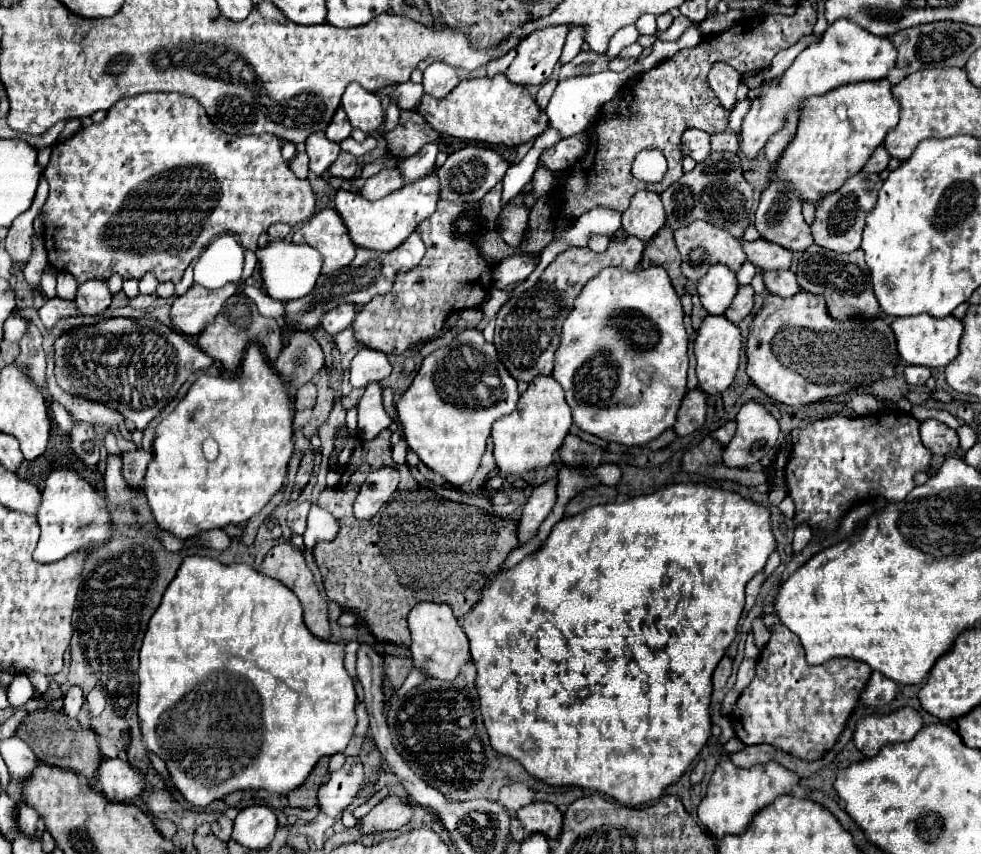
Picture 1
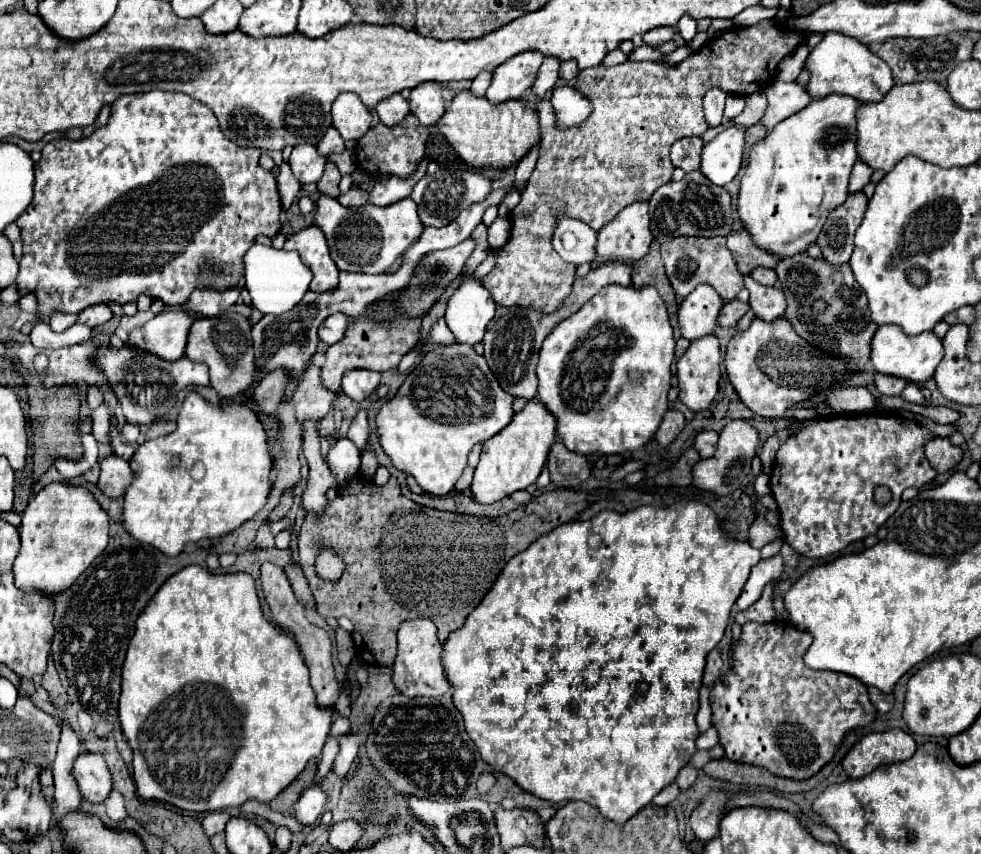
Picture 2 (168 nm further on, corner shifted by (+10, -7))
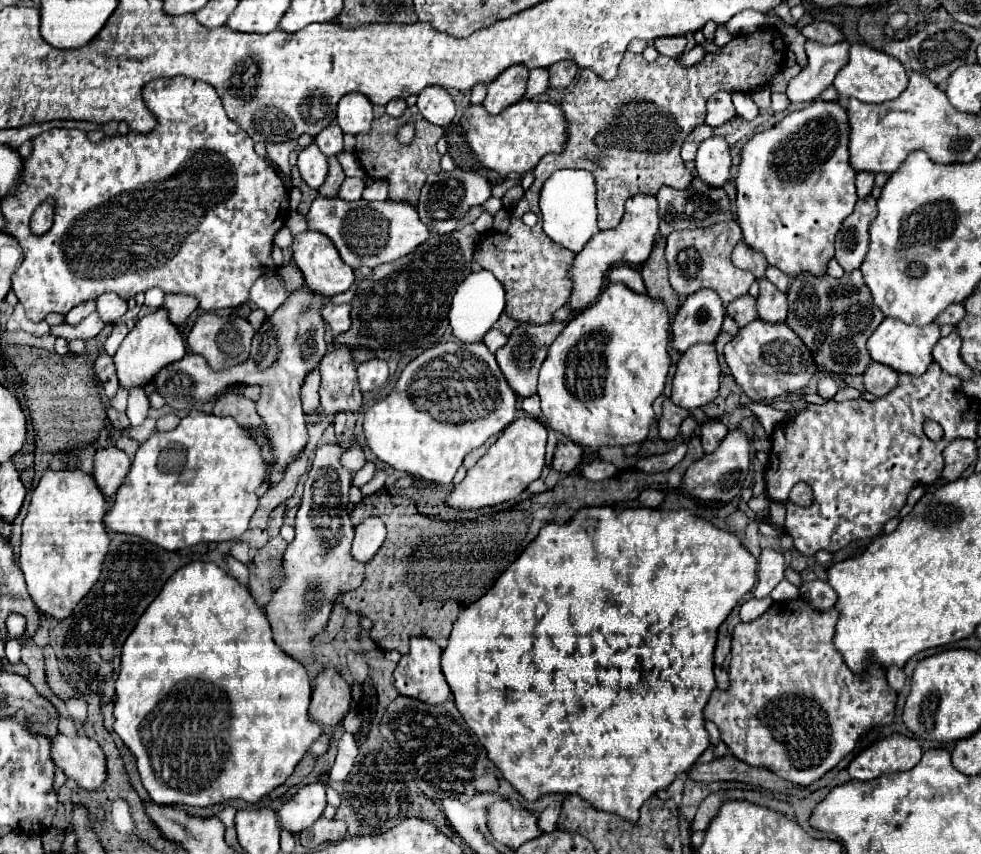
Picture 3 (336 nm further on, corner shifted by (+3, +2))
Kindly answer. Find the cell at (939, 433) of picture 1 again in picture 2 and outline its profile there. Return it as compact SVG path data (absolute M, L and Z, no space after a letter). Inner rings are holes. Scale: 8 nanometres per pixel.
M933 437L925 443L925 455L937 473L947 473L961 461L963 451L945 437Z

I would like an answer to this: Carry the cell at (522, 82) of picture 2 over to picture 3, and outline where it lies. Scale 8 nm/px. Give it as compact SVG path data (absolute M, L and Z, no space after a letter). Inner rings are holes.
M510 66L510 70L504 70L498 76L498 82L488 84L488 94L482 102L488 114L496 116L514 102L522 100L524 90L528 82L528 70L526 66Z

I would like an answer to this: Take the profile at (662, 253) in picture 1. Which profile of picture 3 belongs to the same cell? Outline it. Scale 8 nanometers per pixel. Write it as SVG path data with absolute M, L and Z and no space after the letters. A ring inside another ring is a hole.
M656 234L654 250L648 258L648 262L642 266L642 278L646 284L646 294L650 298L656 298L666 304L666 310L670 318L674 318L678 310L678 294L672 290L668 282L668 268L666 268L666 258L664 258L664 244L666 238L662 234Z

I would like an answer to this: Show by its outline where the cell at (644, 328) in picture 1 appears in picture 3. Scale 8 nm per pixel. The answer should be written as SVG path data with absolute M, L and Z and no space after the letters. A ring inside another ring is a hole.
M608 284L590 308L578 312L566 324L540 368L538 396L542 398L542 414L548 426L586 448L644 442L654 422L652 402L662 394L670 370L668 336L670 318L660 300L648 294L636 294L624 284Z

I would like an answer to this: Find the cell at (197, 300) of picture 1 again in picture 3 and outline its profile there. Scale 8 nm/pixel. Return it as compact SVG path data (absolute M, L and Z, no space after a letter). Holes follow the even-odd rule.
M156 310L154 314L148 314L136 322L136 326L130 330L130 334L122 340L120 348L114 354L114 366L116 366L116 376L120 388L132 390L138 386L146 386L152 378L156 378L158 370L164 366L178 362L186 354L184 338L178 332L174 324L168 322L166 310Z

